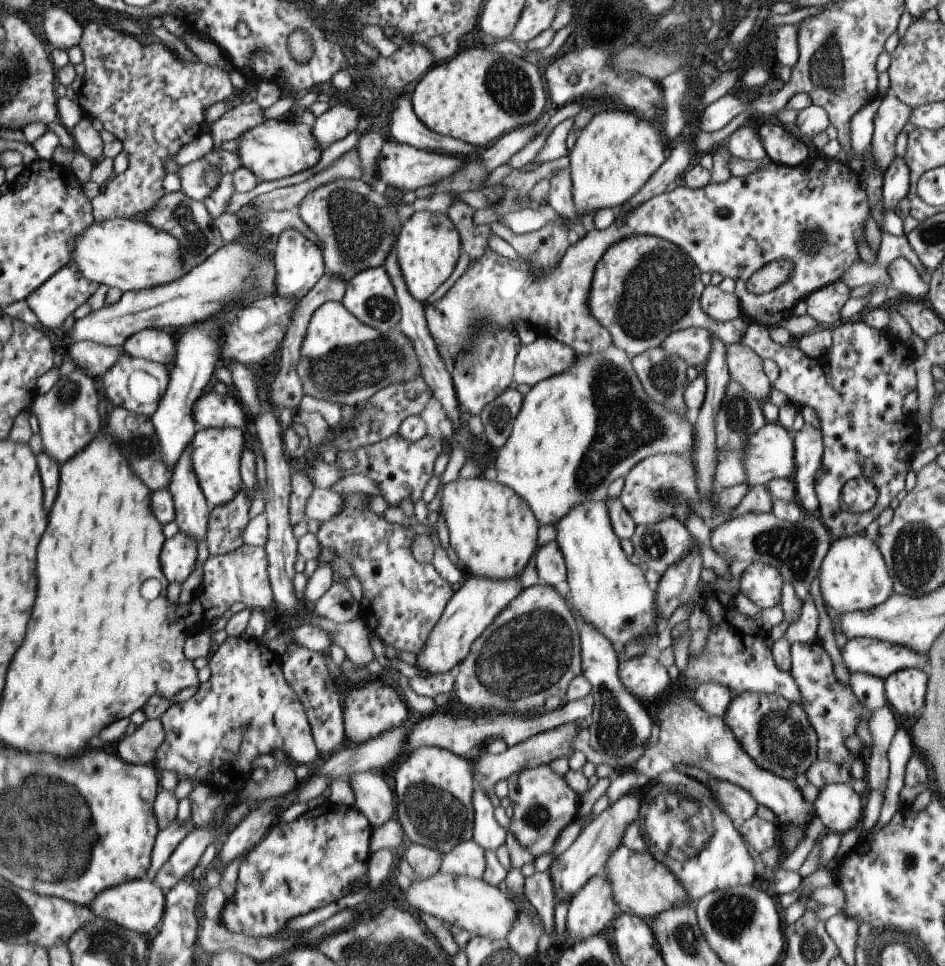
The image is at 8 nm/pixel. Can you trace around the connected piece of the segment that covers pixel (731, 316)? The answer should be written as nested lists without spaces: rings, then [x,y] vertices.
[[[712,283],[705,286],[700,306],[708,316],[719,322],[734,321],[742,315],[736,293],[724,292]]]

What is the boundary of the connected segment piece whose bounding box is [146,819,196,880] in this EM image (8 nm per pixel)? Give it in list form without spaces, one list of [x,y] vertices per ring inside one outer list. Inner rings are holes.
[[[175,819],[166,829],[160,830],[152,852],[151,864],[146,875],[148,879],[153,880],[155,878],[156,872],[168,861],[168,858],[175,852],[175,849],[182,843],[182,840],[190,832],[193,832],[195,826],[192,821],[182,826]]]

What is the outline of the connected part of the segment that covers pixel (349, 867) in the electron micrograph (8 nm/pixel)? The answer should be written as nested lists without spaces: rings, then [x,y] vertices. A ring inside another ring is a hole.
[[[328,800],[322,806],[312,810],[307,810],[292,822],[286,822],[282,817],[279,817],[274,824],[271,825],[269,831],[264,835],[264,838],[246,854],[244,860],[240,863],[239,873],[237,878],[236,890],[234,896],[227,900],[224,912],[222,912],[221,922],[228,930],[248,936],[248,938],[264,937],[270,938],[279,935],[282,931],[287,931],[287,922],[294,922],[294,918],[302,918],[303,914],[310,914],[312,910],[318,910],[330,902],[336,902],[338,898],[342,898],[346,894],[346,886],[348,886],[348,894],[352,892],[352,886],[358,882],[360,876],[364,876],[364,872],[368,870],[370,853],[370,821],[366,820],[362,813],[354,806],[338,806]]]

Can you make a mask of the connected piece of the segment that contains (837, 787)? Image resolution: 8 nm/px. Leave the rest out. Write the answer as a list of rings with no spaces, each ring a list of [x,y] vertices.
[[[850,781],[834,783],[819,790],[814,811],[822,820],[826,831],[844,835],[860,827],[864,805]]]

